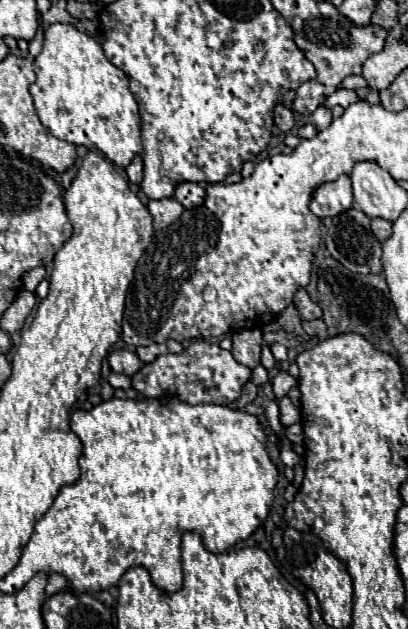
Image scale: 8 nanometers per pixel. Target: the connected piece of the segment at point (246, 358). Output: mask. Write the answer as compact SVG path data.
M259 328L243 330L233 334L233 358L247 368L257 368L261 364L261 336Z

